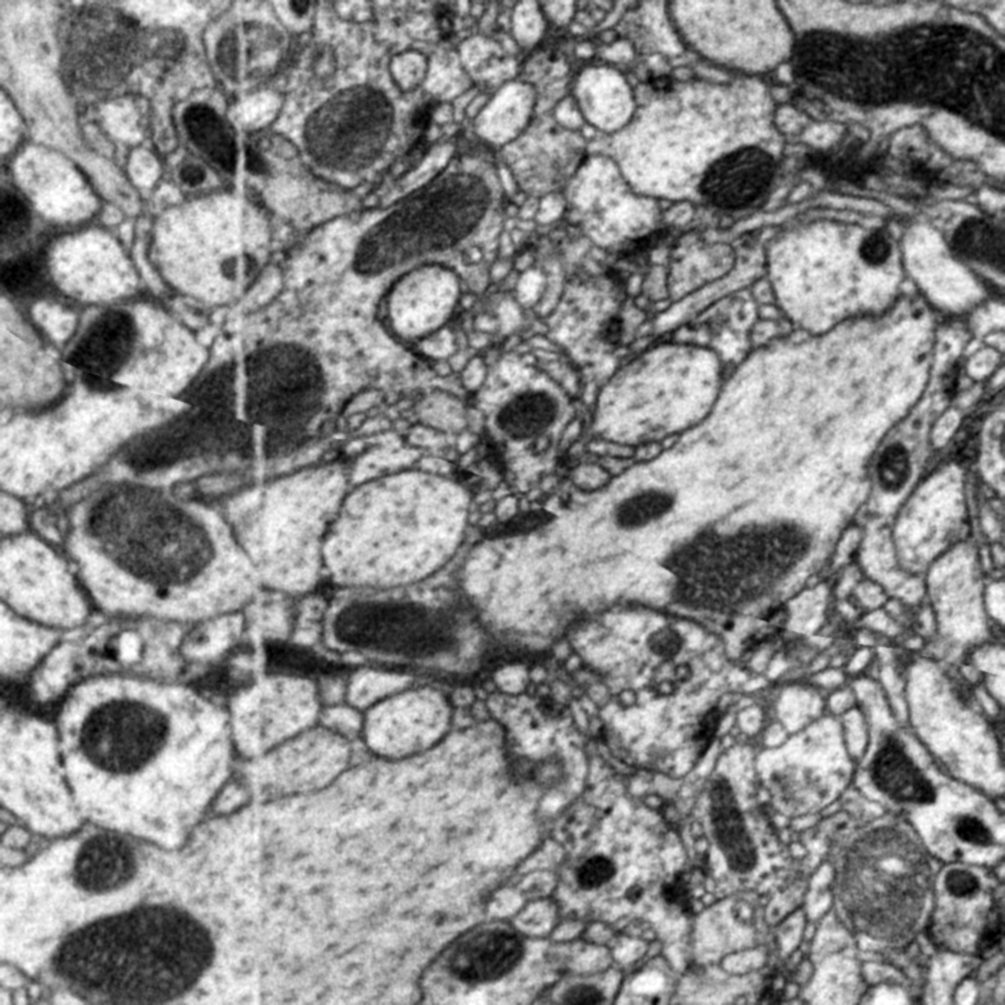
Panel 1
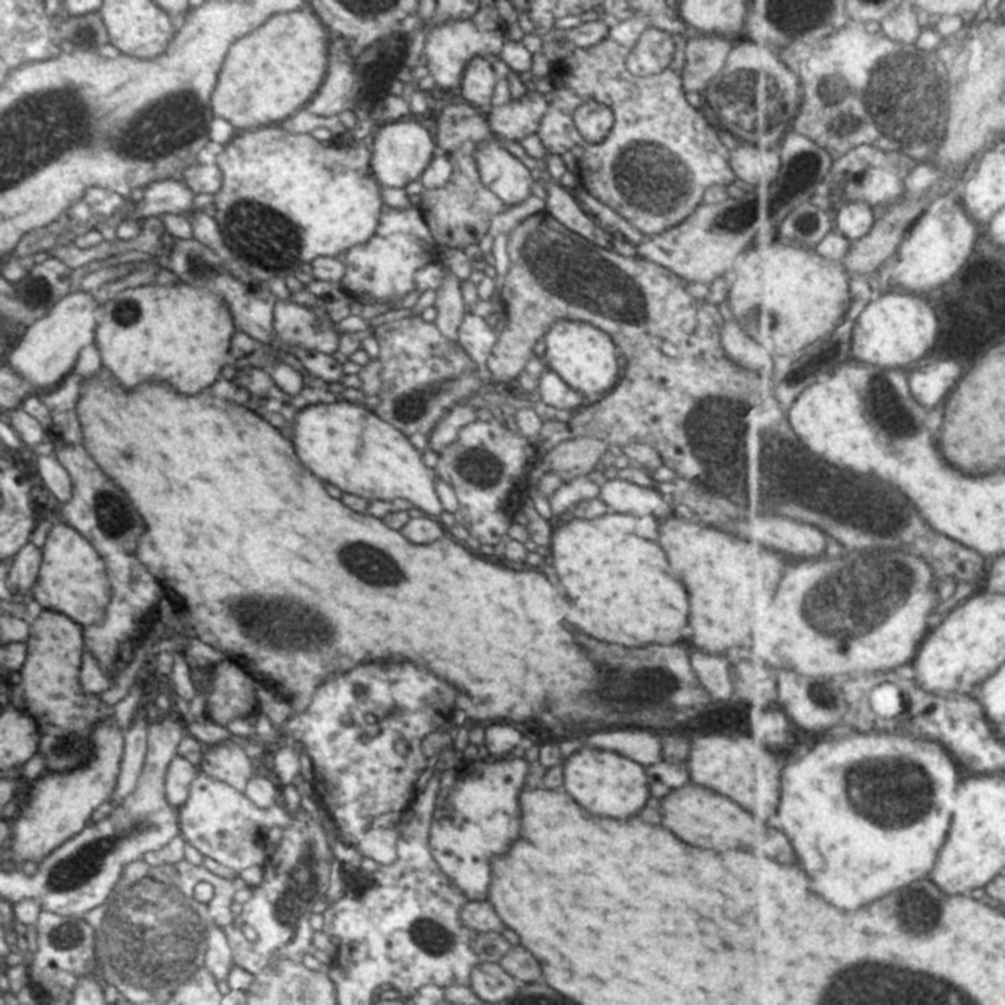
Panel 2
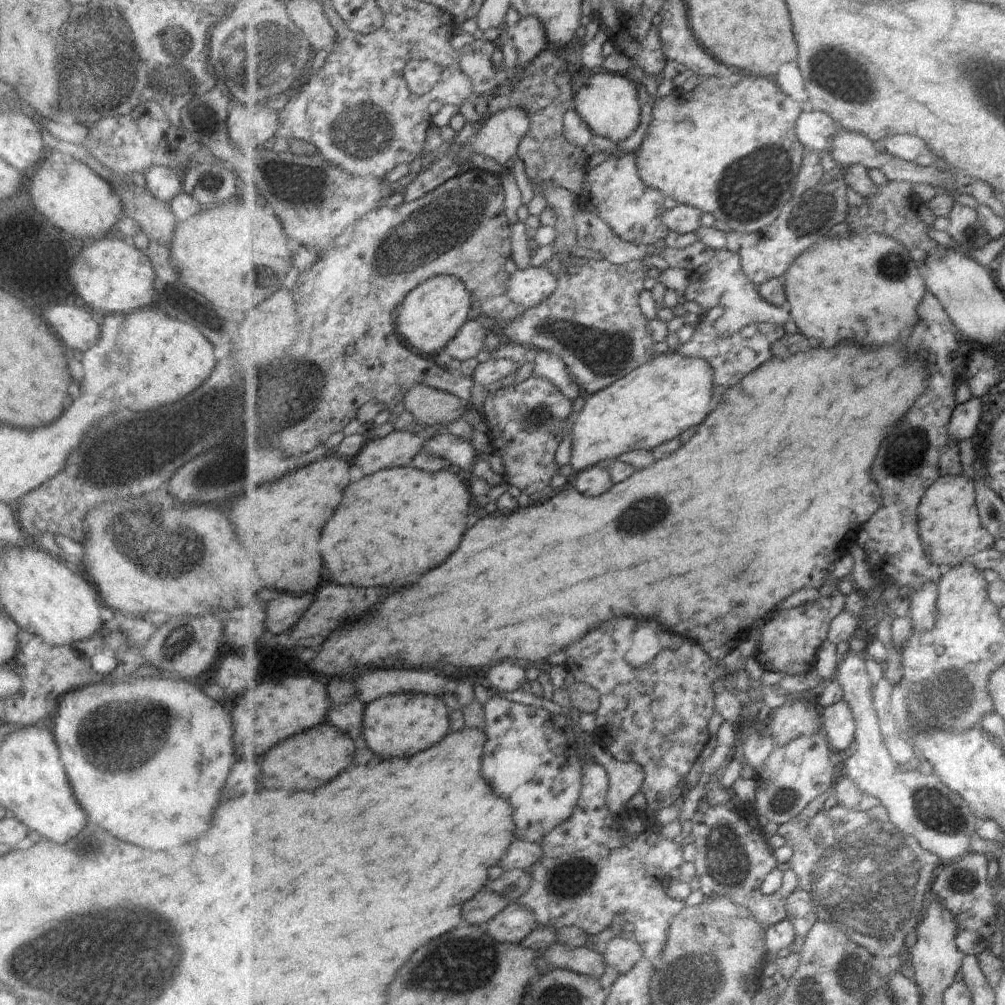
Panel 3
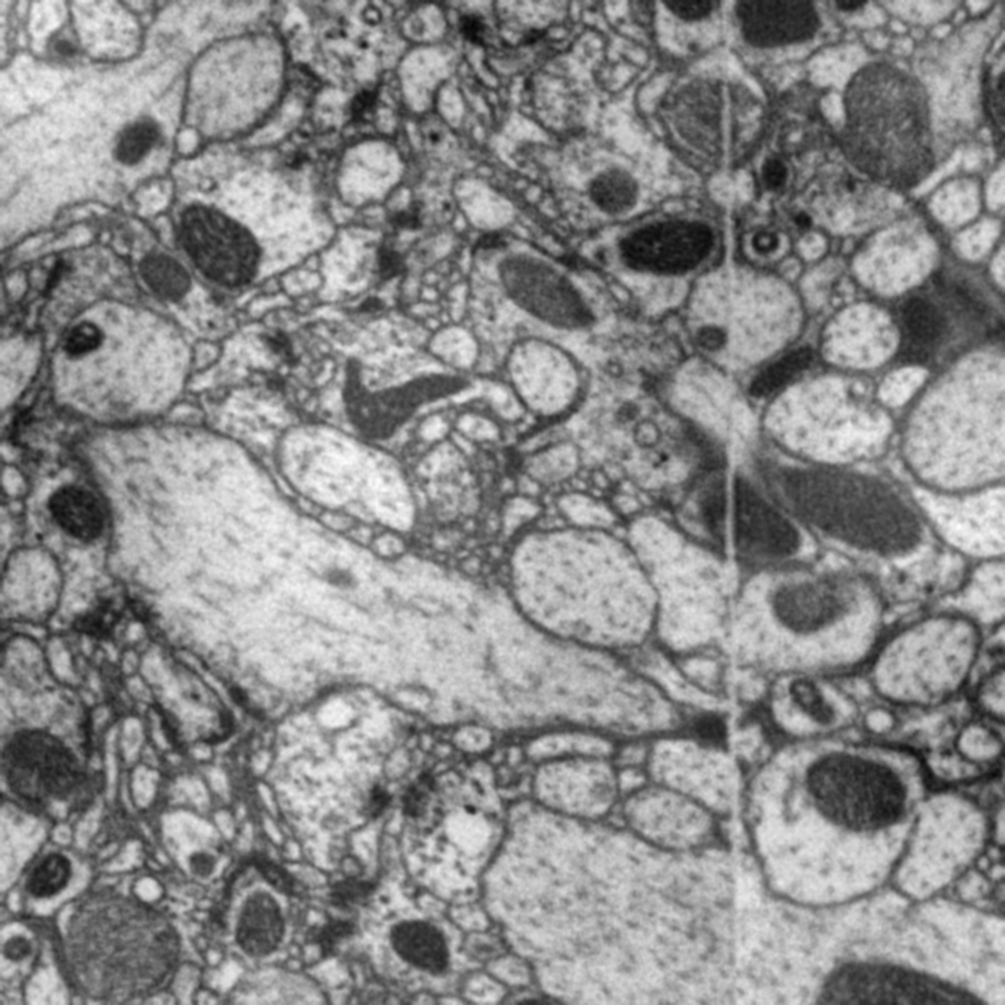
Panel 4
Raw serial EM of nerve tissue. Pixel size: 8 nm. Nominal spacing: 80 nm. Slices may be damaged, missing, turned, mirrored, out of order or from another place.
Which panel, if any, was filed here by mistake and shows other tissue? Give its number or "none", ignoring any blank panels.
none

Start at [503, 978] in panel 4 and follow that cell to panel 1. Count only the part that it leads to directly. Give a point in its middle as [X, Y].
[509, 901]

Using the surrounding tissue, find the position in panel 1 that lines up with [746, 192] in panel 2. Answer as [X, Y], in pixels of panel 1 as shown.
[257, 144]

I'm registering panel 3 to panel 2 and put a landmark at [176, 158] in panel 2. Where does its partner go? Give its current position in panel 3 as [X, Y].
[836, 105]

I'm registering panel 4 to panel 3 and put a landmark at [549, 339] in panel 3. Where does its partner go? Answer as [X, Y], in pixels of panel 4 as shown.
[430, 401]

